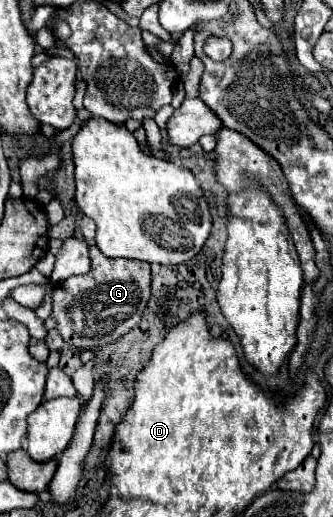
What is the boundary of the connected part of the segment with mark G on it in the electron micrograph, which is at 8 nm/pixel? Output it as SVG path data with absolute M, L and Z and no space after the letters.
M91 244L93 268L83 276L71 276L55 284L53 318L67 346L101 348L127 334L143 316L151 296L151 264L127 258L107 258Z

